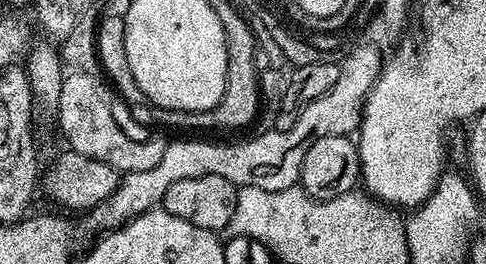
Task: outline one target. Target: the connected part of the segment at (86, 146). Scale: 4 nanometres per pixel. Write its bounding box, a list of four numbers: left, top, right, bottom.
[56,71,167,174]

